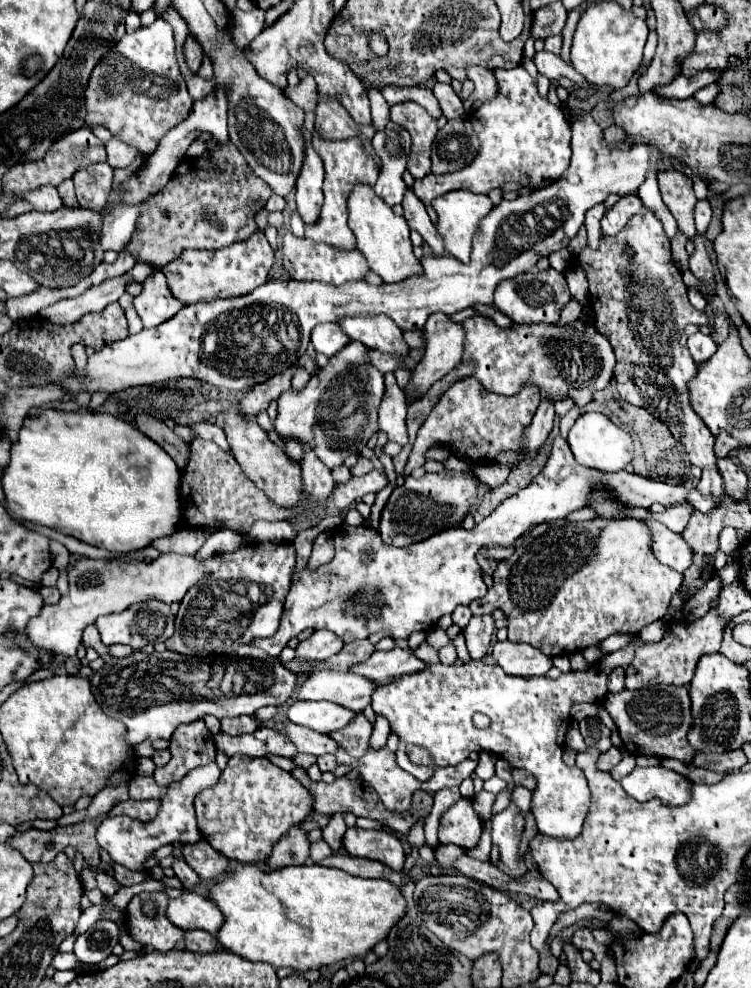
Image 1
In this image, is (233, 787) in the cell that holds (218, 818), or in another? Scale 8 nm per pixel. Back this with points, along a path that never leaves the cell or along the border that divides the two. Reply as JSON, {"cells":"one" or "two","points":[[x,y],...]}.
{"cells":"one","points":[[225,801]]}

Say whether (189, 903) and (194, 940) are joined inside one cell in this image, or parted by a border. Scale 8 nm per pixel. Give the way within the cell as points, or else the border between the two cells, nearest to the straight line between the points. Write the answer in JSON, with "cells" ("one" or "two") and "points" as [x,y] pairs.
{"cells":"two","points":[[184,931],[199,929],[207,931],[212,935],[215,935]]}

